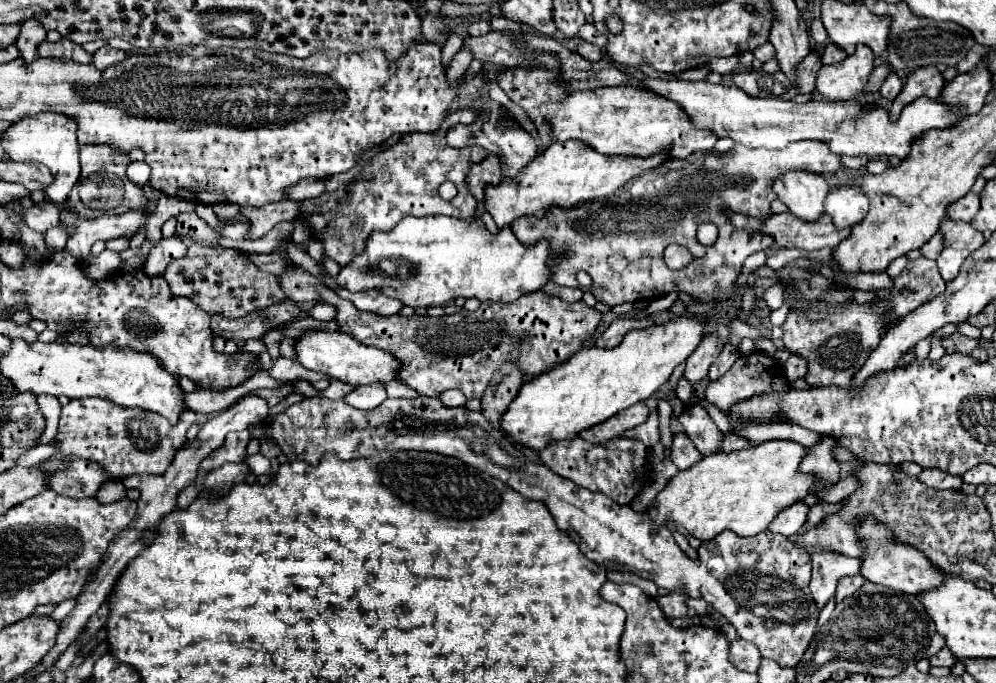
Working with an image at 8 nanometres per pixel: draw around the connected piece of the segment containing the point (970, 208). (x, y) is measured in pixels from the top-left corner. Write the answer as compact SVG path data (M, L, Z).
M968 192L966 196L962 196L960 200L956 200L954 204L948 206L948 216L950 216L950 218L964 220L964 222L970 222L970 220L974 218L974 214L978 212L978 208L980 208L978 194Z

